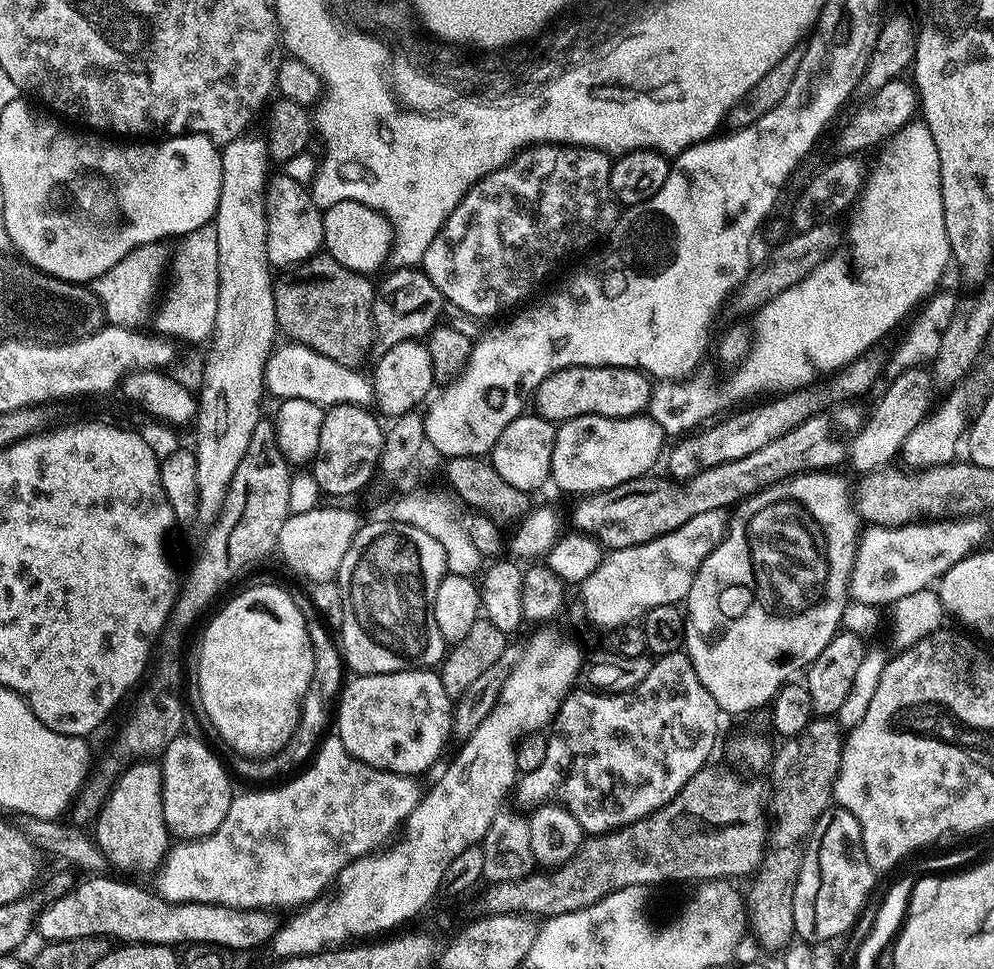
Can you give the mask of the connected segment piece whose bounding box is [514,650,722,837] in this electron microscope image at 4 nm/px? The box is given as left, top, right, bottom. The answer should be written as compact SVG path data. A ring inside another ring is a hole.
M681 650L659 657L653 663L650 674L646 674L644 681L631 688L628 692L605 694L599 690L580 691L573 690L569 692L562 702L562 706L556 711L556 719L552 721L550 731L546 736L548 745L546 746L546 758L543 759L542 766L532 773L521 775L517 779L514 789L514 800L516 796L517 809L524 810L522 808L528 808L527 810L535 810L543 807L544 804L551 804L555 801L561 808L566 809L570 814L574 814L574 818L578 818L578 826L582 826L582 830L589 837L604 836L608 832L626 827L630 822L638 822L642 818L654 814L662 806L666 806L666 802L673 800L682 790L682 786L686 786L686 782L690 782L690 778L694 778L694 774L698 774L701 768L711 761L708 759L711 758L712 751L716 748L716 739L720 736L722 713L718 702L714 702L714 698L710 698L710 690L706 690L706 686L702 686L702 682L698 682L698 674L694 674L694 666L690 662L687 652Z

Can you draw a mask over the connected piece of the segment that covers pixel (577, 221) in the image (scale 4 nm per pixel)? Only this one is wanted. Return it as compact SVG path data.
M537 144L526 148L518 153L506 166L494 170L486 178L482 178L474 185L468 193L458 202L458 206L446 218L442 230L430 242L422 261L422 271L428 275L430 282L438 286L438 290L444 295L445 301L452 304L460 312L465 312L468 316L496 316L499 312L504 312L507 308L515 309L519 300L527 301L532 291L551 274L556 268L559 260L567 258L571 252L580 252L583 248L591 246L595 240L600 240L604 235L611 233L616 227L618 215L618 201L610 190L610 174L612 173L612 160L608 153L600 152L596 148L577 148L575 146L561 146L559 144Z

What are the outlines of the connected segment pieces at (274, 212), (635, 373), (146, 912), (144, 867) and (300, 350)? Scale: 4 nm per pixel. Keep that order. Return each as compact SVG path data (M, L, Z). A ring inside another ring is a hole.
M273 175L264 189L264 205L269 265L288 270L325 247L322 210L312 200L311 191L305 185L303 188L294 177Z
M570 366L550 373L536 388L534 412L543 420L550 420L557 426L570 418L583 416L639 416L648 407L653 387L653 381L639 368Z
M92 874L84 880L75 885L72 891L65 896L60 896L59 899L49 903L47 907L39 913L38 916L38 936L40 932L41 941L55 942L57 940L77 940L78 938L86 938L87 936L98 936L107 938L112 942L123 942L126 944L166 944L169 946L181 946L180 944L196 944L194 946L215 946L218 948L226 948L229 950L237 950L236 948L258 948L262 944L267 945L272 937L276 935L278 927L278 920L275 920L271 911L263 908L227 908L226 906L218 906L217 904L172 904L168 900L164 900L155 891L149 890L147 892L144 888L139 888L136 884L127 884L127 879L116 878L120 880L111 880L105 874Z
M136 762L127 768L130 769L111 785L108 799L104 801L104 807L101 808L99 816L94 821L96 847L104 855L105 861L109 865L113 864L120 871L117 873L152 871L155 873L163 865L164 859L170 851L170 843L168 844L170 833L162 814L164 774L161 765L156 762Z
M284 342L272 352L264 366L264 386L269 393L280 400L306 398L321 406L333 404L359 404L368 406L373 403L372 381L363 371L342 366L326 354L318 354L306 346L295 342Z

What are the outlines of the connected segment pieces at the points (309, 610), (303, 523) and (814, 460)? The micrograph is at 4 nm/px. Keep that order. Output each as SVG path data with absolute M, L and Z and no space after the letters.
M300 586L299 588L293 587L291 594L294 598L294 606L298 606L304 611L304 619L308 621L308 633L310 634L310 642L314 650L314 674L310 678L310 686L306 690L304 701L300 707L300 721L294 730L292 741L274 756L267 758L236 756L233 759L233 764L230 764L231 771L237 777L239 777L238 775L245 776L248 780L272 780L275 776L282 775L283 772L292 774L297 770L303 769L313 759L314 753L319 749L322 741L325 739L326 733L329 731L330 717L334 712L334 701L339 697L342 685L346 680L346 675L344 676L346 665L342 649L335 645L333 633L326 623L317 619L318 613L316 608L305 592L305 589Z
M337 506L314 508L289 515L283 523L277 549L285 564L306 582L335 581L340 573L343 558L354 534L360 525L360 518L353 510Z
M823 411L790 430L790 434L782 434L782 438L770 442L770 446L762 446L762 450L754 450L754 454L746 454L746 458L734 462L703 468L689 480L659 480L656 474L649 474L601 492L581 495L572 508L571 527L593 536L608 550L638 546L678 530L678 526L690 522L690 518L698 514L719 508L731 509L772 484L780 484L806 472L836 470L845 460L846 444L836 433L836 420L832 414Z

